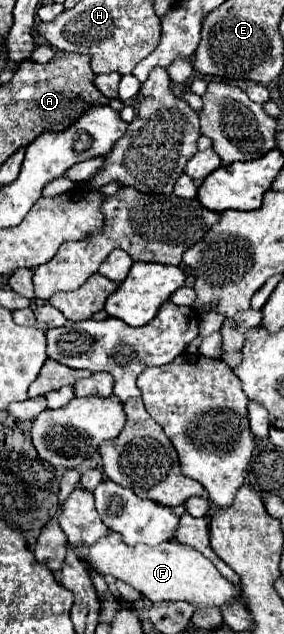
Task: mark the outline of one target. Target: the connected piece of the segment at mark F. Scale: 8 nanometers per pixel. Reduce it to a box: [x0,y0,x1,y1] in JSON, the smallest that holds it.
[69,532,241,608]

